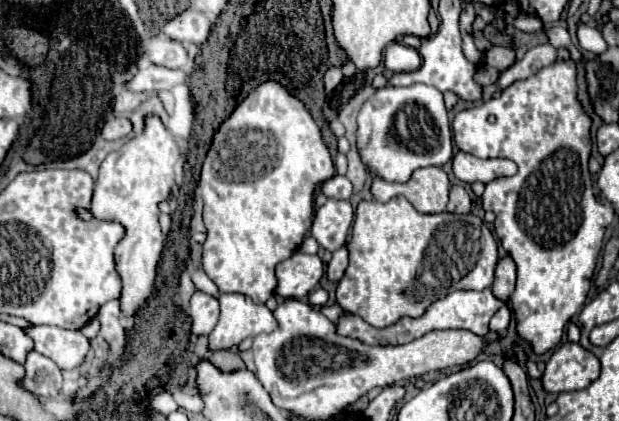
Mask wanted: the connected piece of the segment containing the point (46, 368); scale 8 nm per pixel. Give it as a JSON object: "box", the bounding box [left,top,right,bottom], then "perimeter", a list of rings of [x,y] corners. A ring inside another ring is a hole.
{"box":[21,350,61,396],"perimeter":[[[31,350],[27,354],[27,360],[25,360],[25,374],[21,378],[21,388],[29,390],[31,394],[37,394],[37,396],[55,396],[59,390],[61,390],[61,370],[57,368],[57,364],[49,358],[45,358],[43,354],[37,354],[35,350]]]}

